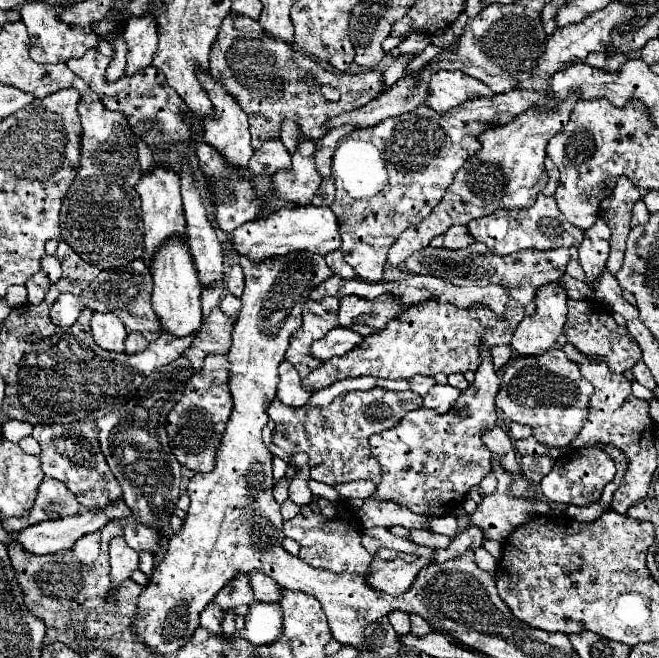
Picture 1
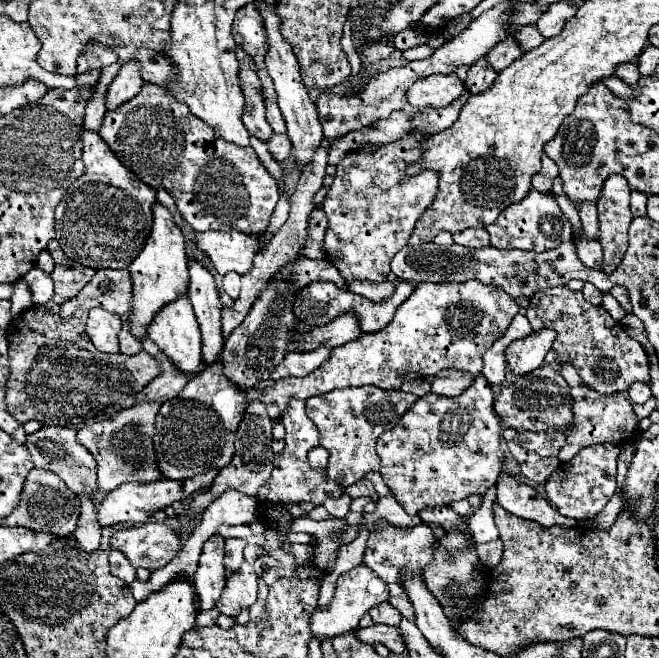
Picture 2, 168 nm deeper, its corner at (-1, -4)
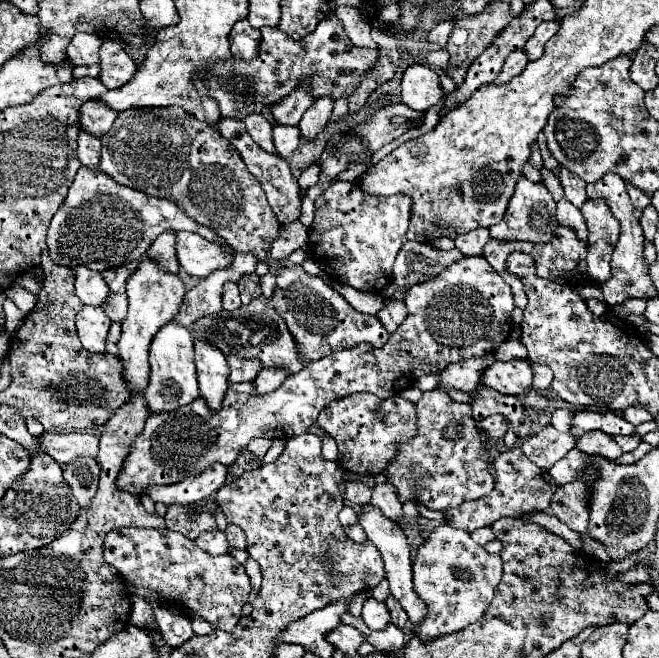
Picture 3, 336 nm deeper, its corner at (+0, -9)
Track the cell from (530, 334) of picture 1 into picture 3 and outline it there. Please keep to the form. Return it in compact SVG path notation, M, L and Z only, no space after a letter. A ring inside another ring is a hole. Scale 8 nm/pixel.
M529 359L495 361L487 371L483 383L507 395L521 395L531 387L533 367Z

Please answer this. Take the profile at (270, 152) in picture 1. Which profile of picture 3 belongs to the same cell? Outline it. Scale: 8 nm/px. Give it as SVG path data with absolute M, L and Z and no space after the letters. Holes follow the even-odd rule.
M275 125L273 127L273 141L277 155L287 159L299 145L299 127L289 127L289 125Z

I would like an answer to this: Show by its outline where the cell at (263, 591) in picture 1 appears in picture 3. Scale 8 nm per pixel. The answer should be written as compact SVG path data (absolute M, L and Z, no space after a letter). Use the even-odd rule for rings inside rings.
M121 527L109 531L103 543L103 557L135 585L137 597L151 597L161 605L169 605L169 601L177 599L183 605L183 613L187 609L189 617L205 617L221 631L233 631L251 593L249 575L233 555L227 553L213 557L201 551L195 541L169 529Z

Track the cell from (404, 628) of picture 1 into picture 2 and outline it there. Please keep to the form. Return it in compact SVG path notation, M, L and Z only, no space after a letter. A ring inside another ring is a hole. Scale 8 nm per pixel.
M382 602L382 604L374 606L368 614L372 616L372 620L376 624L386 624L386 626L398 626L398 622L402 618L400 612L392 604L388 604L388 602Z

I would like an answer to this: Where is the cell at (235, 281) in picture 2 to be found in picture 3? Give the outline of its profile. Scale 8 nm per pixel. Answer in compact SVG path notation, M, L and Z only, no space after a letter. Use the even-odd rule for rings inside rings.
M225 283L225 289L223 289L223 307L227 311L233 311L237 307L241 307L241 299L239 299L239 289L237 289L237 283Z

